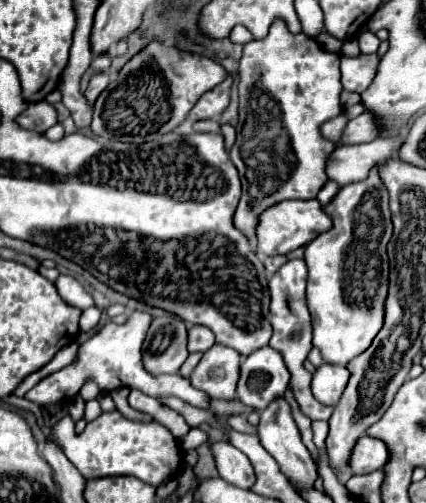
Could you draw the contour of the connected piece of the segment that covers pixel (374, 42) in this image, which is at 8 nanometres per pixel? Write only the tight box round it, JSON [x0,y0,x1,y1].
[359,31,381,53]

